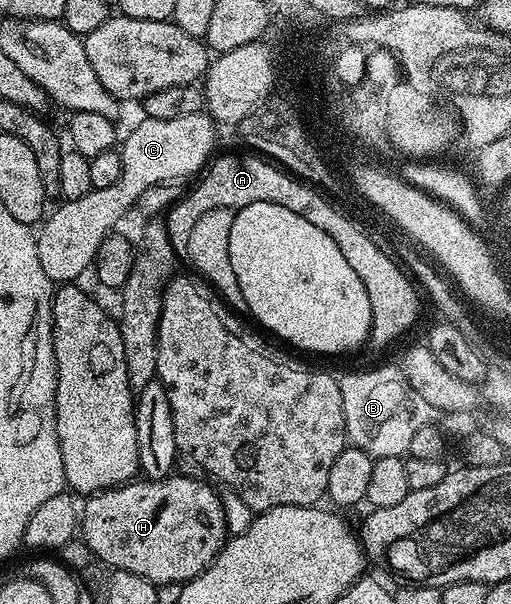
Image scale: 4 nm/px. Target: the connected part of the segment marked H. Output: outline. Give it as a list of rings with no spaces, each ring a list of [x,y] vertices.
[[[164,477],[161,481],[136,479],[114,489],[101,489],[83,502],[82,516],[78,529],[84,533],[88,549],[100,561],[105,561],[112,569],[130,571],[142,575],[142,579],[159,587],[166,583],[187,583],[202,571],[220,554],[220,549],[229,536],[226,515],[224,514],[221,494],[207,485],[207,480],[199,481],[196,477]]]

